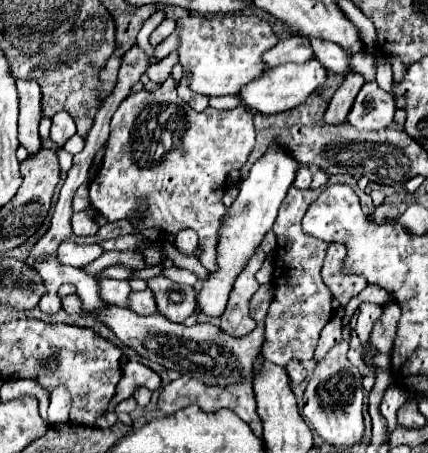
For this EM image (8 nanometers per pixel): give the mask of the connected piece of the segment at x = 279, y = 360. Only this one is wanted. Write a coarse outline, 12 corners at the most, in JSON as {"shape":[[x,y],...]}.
{"shape":[[292,186],[274,222],[276,292],[264,360],[310,360],[332,318],[328,244],[302,216],[320,190]]}

